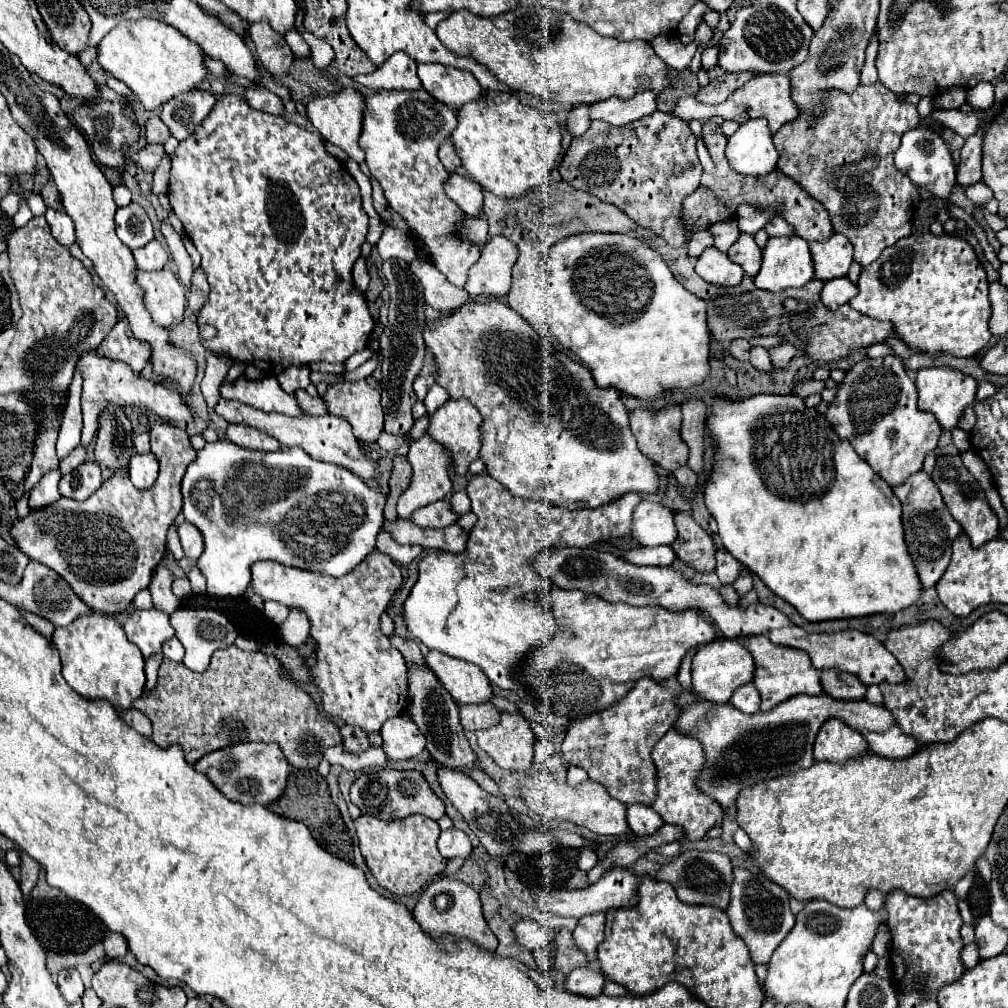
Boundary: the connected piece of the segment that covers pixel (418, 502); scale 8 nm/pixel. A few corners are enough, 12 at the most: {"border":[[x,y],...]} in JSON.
{"border":[[428,434],[410,444],[400,518],[448,496],[450,452]]}

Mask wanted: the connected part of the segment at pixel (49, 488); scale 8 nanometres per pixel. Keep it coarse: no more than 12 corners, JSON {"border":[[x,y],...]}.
{"border":[[48,470],[30,492],[30,508],[60,498],[62,472]]}

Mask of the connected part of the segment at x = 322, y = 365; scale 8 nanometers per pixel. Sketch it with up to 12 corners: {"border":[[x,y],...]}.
{"border":[[312,362],[310,370],[328,374],[342,374],[342,363]]}

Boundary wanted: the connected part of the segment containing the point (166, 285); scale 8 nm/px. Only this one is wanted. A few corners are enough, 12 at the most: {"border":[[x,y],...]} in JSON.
{"border":[[138,272],[158,326],[184,320],[186,292],[174,272]]}

